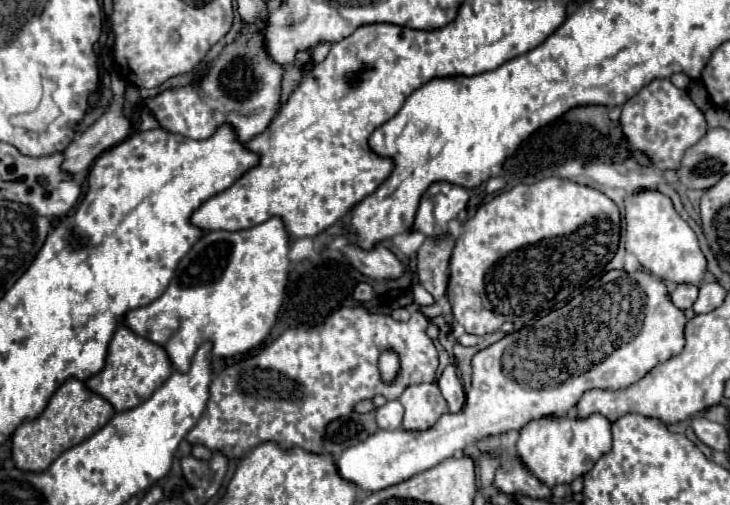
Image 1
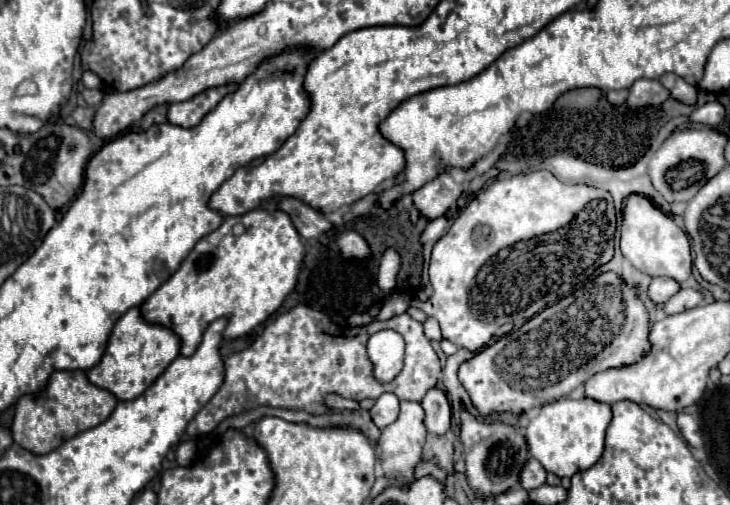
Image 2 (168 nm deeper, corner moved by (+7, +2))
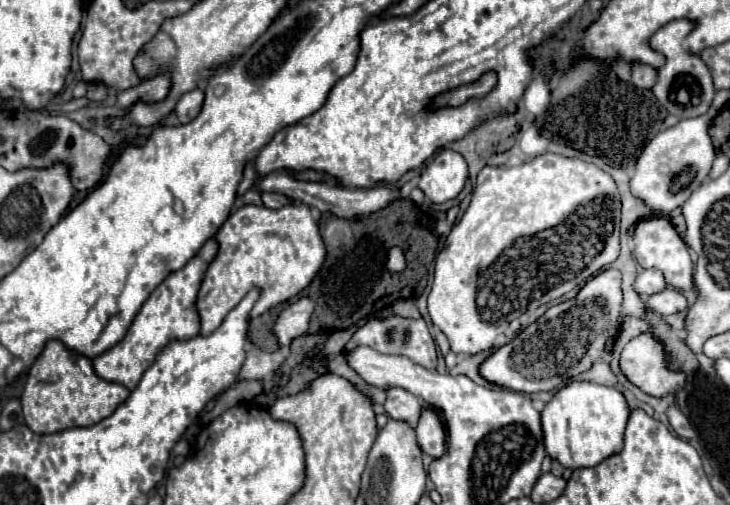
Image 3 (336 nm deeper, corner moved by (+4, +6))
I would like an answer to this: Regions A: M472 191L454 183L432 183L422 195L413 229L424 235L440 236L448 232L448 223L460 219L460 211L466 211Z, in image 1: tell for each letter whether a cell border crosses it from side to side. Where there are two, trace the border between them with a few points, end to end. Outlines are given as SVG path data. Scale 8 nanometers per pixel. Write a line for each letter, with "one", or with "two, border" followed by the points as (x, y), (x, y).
A: one

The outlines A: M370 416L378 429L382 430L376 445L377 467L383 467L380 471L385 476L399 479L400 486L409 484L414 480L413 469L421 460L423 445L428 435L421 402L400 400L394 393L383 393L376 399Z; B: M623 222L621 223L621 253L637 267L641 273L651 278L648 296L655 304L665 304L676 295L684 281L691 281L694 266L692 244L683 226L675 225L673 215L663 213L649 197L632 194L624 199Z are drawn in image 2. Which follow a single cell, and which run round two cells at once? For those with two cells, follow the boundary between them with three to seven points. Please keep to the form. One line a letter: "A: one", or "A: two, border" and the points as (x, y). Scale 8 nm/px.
A: two, border (400, 400), (398, 415), (392, 422), (381, 429)
B: two, border (651, 279), (659, 275), (670, 276), (682, 285)

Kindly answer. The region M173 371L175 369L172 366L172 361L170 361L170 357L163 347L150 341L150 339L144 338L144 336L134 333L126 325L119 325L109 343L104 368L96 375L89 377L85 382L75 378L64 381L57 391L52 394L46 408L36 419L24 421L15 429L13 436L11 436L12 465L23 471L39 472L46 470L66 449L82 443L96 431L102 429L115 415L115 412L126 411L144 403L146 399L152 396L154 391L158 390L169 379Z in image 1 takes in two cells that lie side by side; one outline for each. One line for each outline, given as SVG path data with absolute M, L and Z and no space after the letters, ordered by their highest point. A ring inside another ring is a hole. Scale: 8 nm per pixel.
M119 325L109 343L104 368L85 381L87 388L109 401L115 412L132 409L150 398L175 369L166 350L126 325Z
M69 378L52 394L52 397L48 400L48 404L46 404L46 408L36 419L24 421L24 423L21 423L15 429L13 436L11 436L11 463L23 471L44 471L66 449L82 443L82 441L91 437L96 431L102 429L113 415L115 415L115 409L109 401L106 401L104 397L87 388L85 382Z

